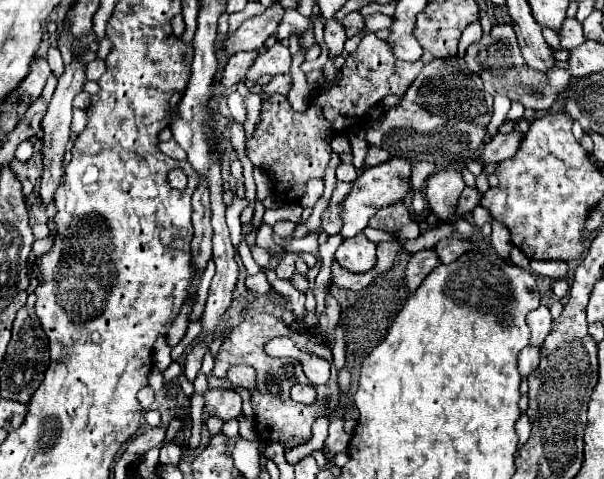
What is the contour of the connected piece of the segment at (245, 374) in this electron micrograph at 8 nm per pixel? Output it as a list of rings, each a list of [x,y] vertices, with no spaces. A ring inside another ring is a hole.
[[[233,365],[233,367],[229,367],[227,379],[229,379],[233,385],[245,387],[245,389],[249,389],[249,391],[255,389],[255,369],[249,367],[249,365]]]

